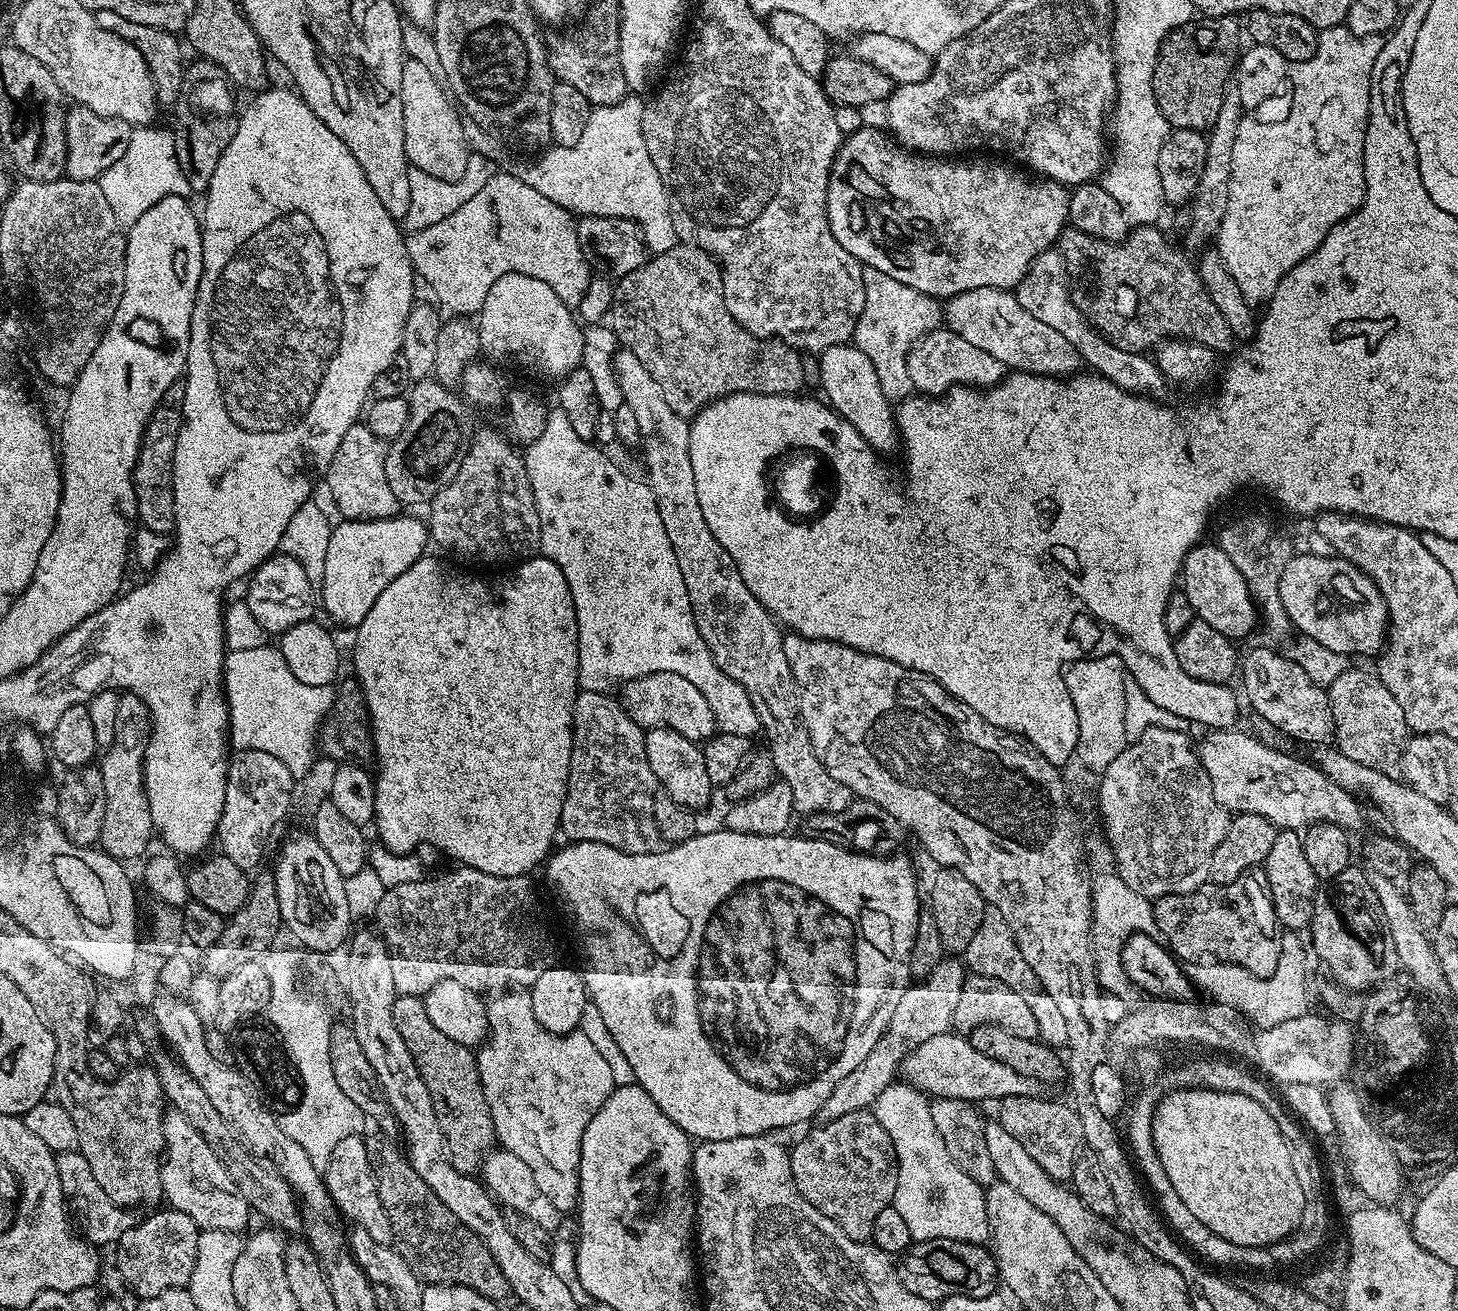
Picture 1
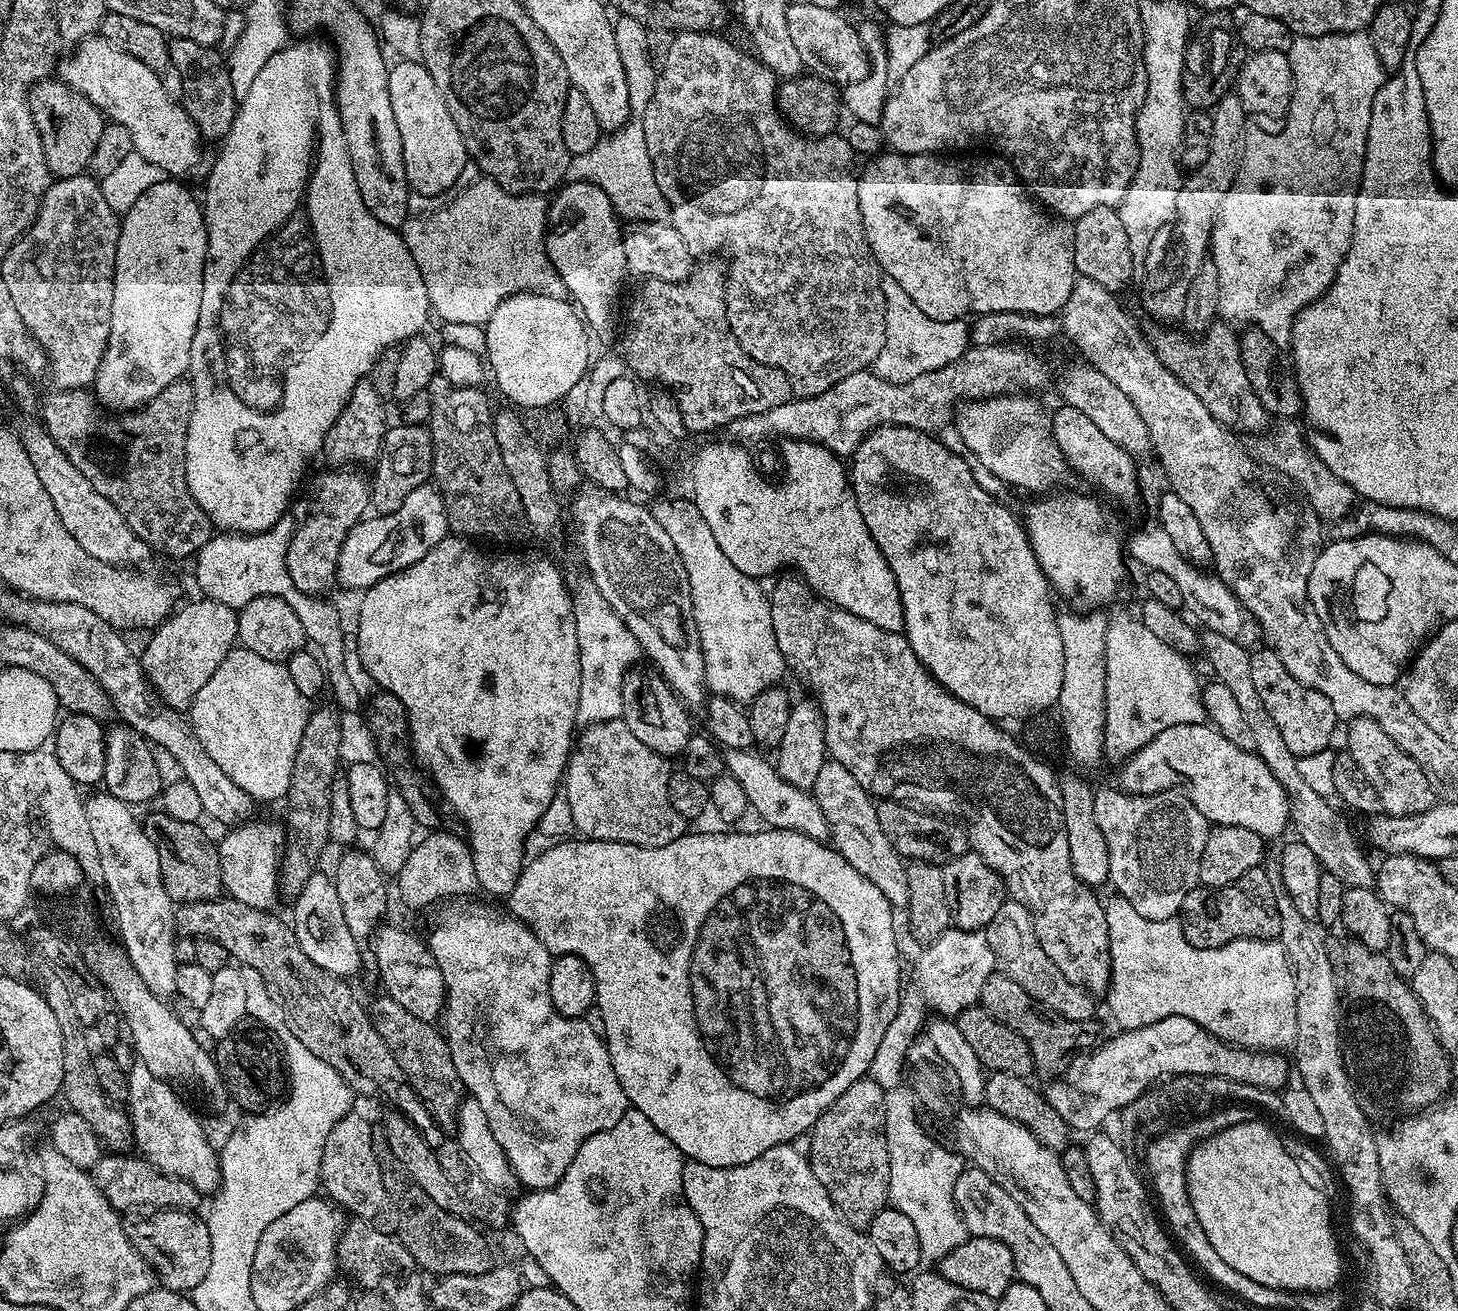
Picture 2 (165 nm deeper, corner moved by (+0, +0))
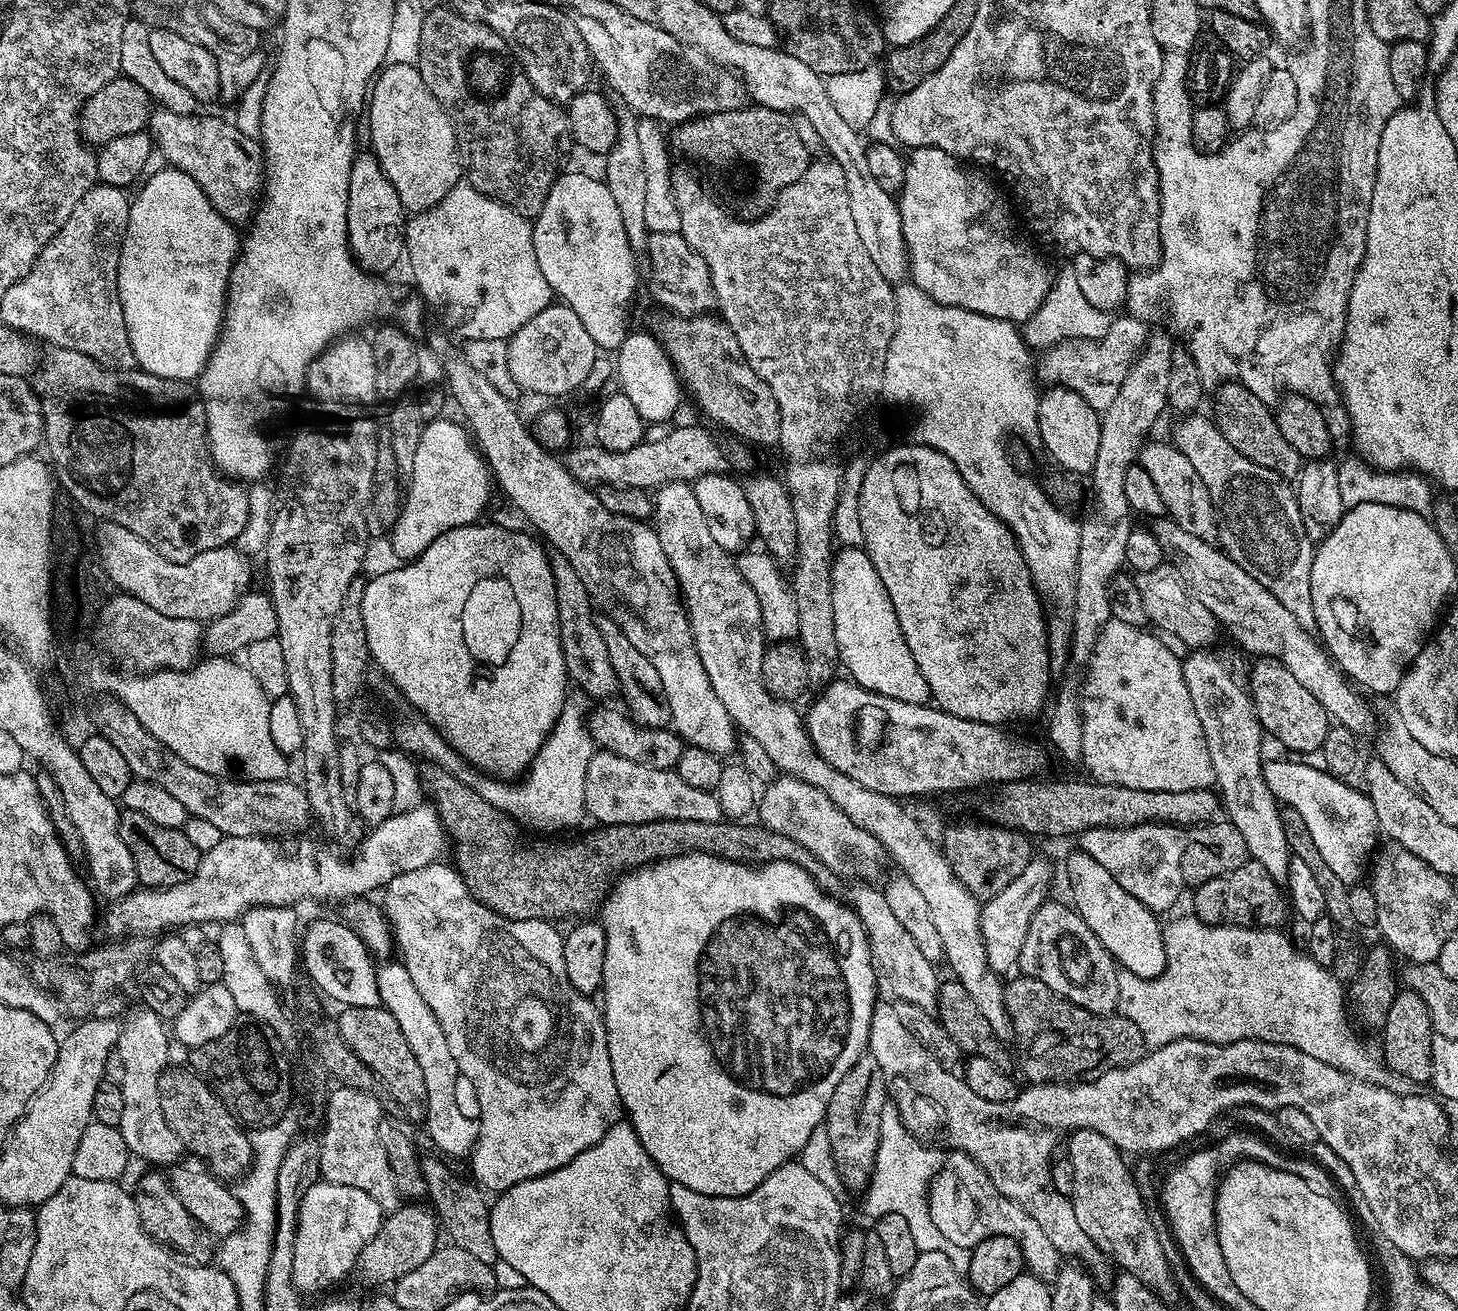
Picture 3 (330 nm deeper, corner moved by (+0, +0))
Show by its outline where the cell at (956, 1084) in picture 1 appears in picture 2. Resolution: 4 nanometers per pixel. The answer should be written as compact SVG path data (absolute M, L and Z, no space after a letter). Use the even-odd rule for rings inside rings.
M1171 1016L1156 1024L1130 1028L1119 1034L1121 1036L1106 1041L1104 1045L1101 1043L1095 1050L1073 1060L1063 1076L1055 1077L1049 1083L1052 1085L1046 1088L1050 1106L1062 1114L1069 1129L1095 1133L1111 1112L1119 1113L1157 1081L1176 1073L1210 1074L1258 1089L1280 1090L1288 1080L1288 1068L1290 1072L1290 1060L1284 1057L1287 1055L1283 1051L1238 1048L1181 1016Z

